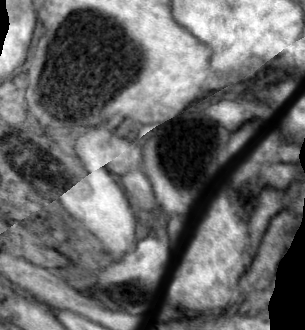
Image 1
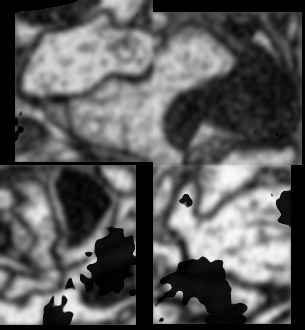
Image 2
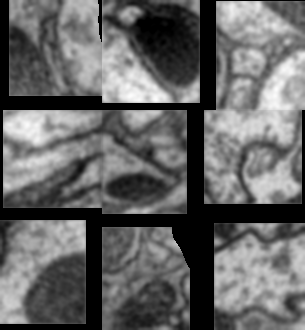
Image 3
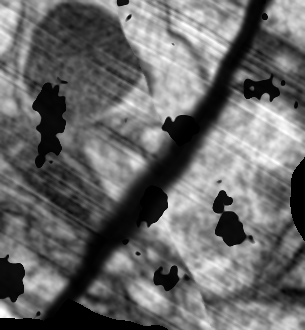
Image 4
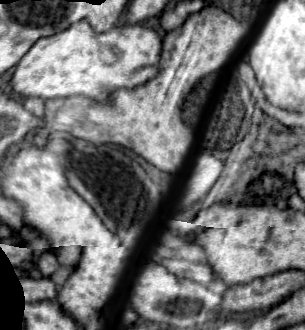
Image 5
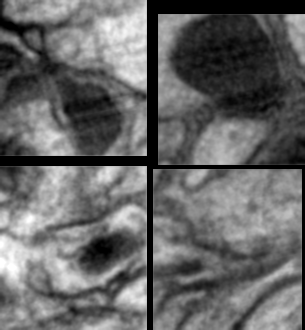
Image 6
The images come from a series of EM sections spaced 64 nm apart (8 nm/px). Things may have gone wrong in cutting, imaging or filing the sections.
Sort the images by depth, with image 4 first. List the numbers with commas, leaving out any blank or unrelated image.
4, 1, 3, 5, 6, 2

